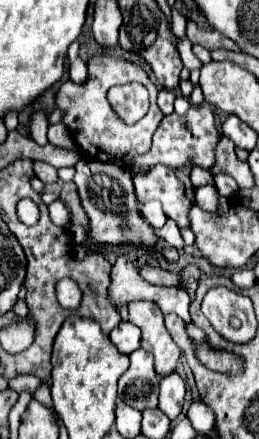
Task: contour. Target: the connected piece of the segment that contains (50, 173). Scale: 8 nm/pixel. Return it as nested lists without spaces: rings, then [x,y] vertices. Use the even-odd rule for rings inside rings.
[[[33,161],[33,171],[35,171],[35,175],[37,175],[43,183],[53,183],[53,181],[57,181],[57,169],[51,167],[51,165],[47,165],[47,163],[43,163],[43,161]]]

